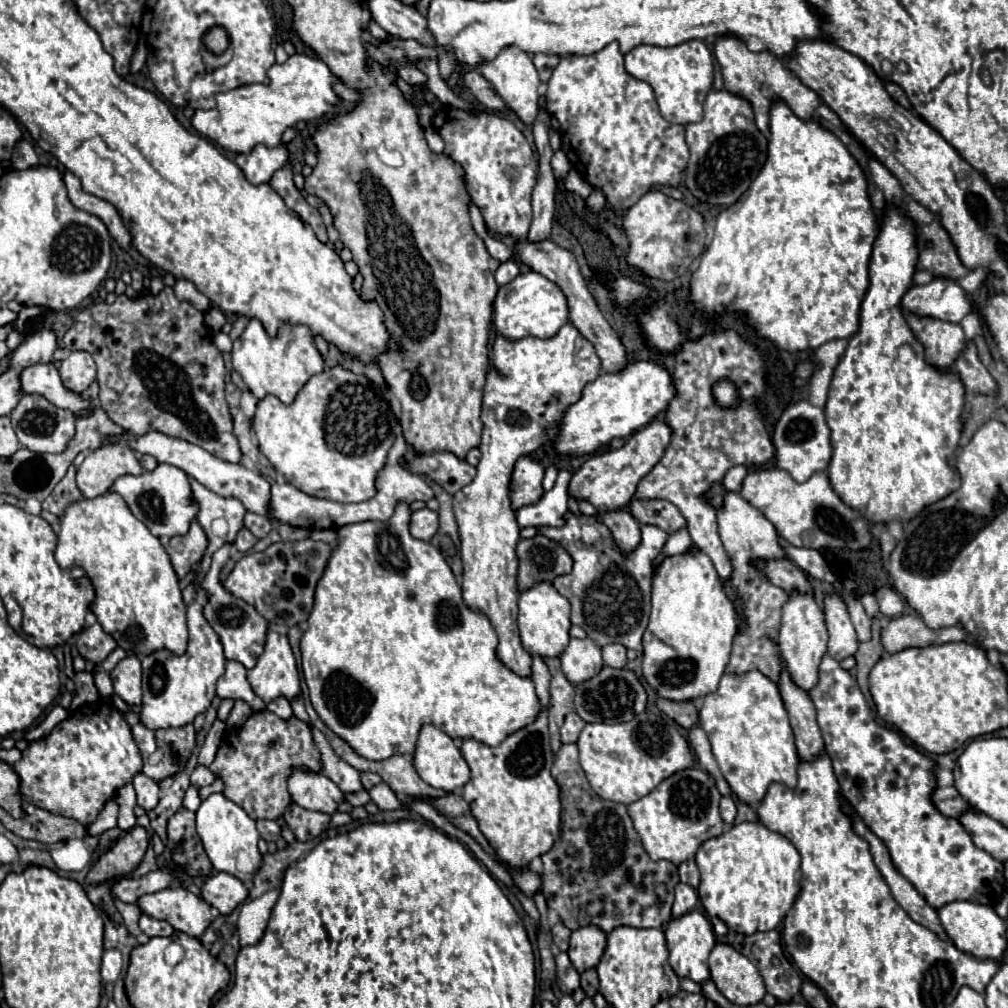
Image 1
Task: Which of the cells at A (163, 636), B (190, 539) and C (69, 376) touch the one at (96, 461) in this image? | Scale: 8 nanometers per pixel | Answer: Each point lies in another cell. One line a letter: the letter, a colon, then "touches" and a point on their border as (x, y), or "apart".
A: touches (96, 496)
B: apart
C: apart

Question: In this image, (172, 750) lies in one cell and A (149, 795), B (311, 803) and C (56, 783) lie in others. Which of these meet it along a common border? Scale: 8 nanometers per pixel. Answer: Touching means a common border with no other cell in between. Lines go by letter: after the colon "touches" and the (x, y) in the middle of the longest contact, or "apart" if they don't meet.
A: touches (149, 777)
B: apart
C: touches (138, 747)

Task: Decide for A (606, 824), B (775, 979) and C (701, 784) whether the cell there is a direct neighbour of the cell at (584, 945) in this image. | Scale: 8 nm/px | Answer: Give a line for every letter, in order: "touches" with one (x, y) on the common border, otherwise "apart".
A: touches (591, 925)
B: apart
C: apart

